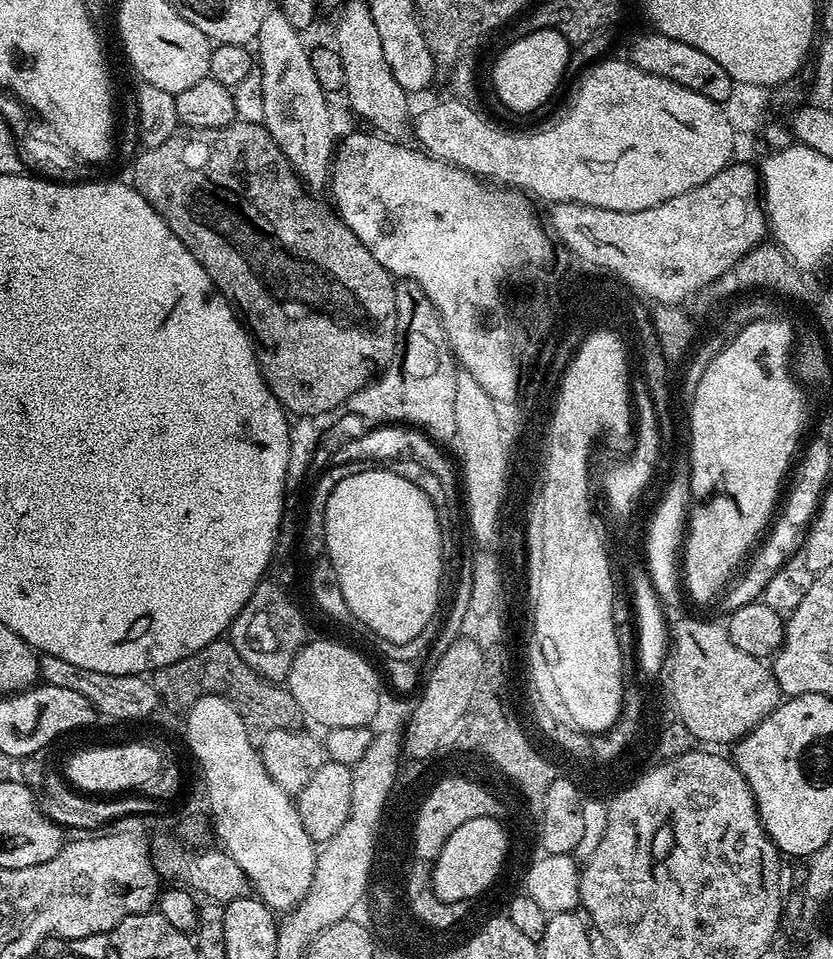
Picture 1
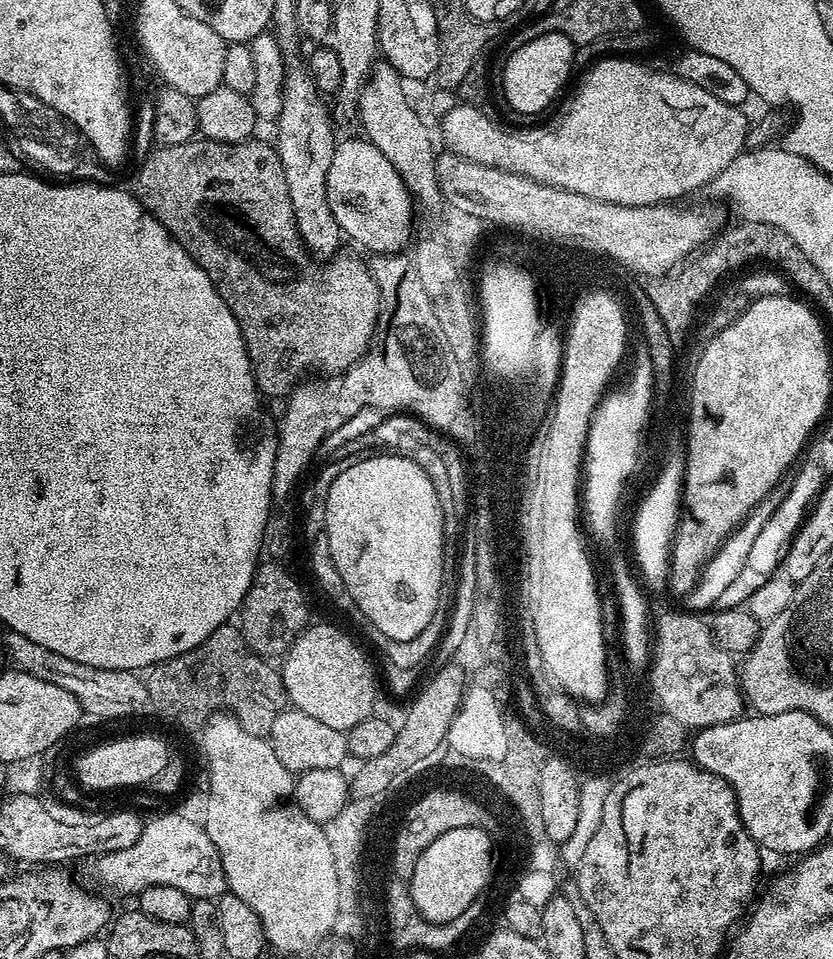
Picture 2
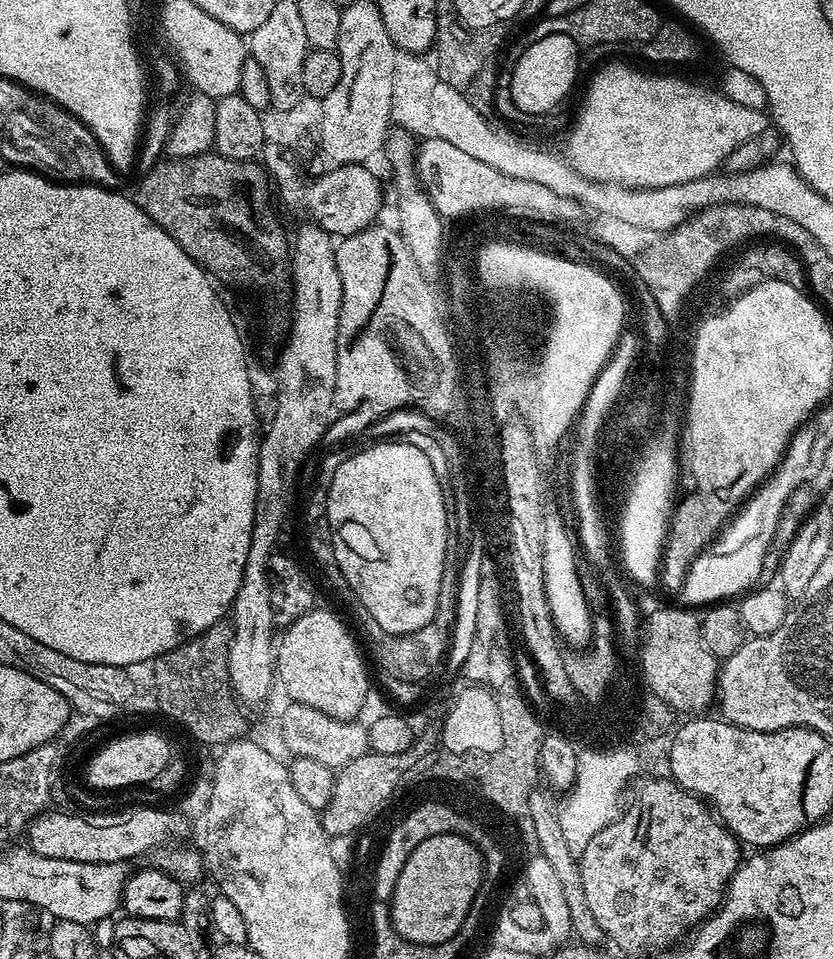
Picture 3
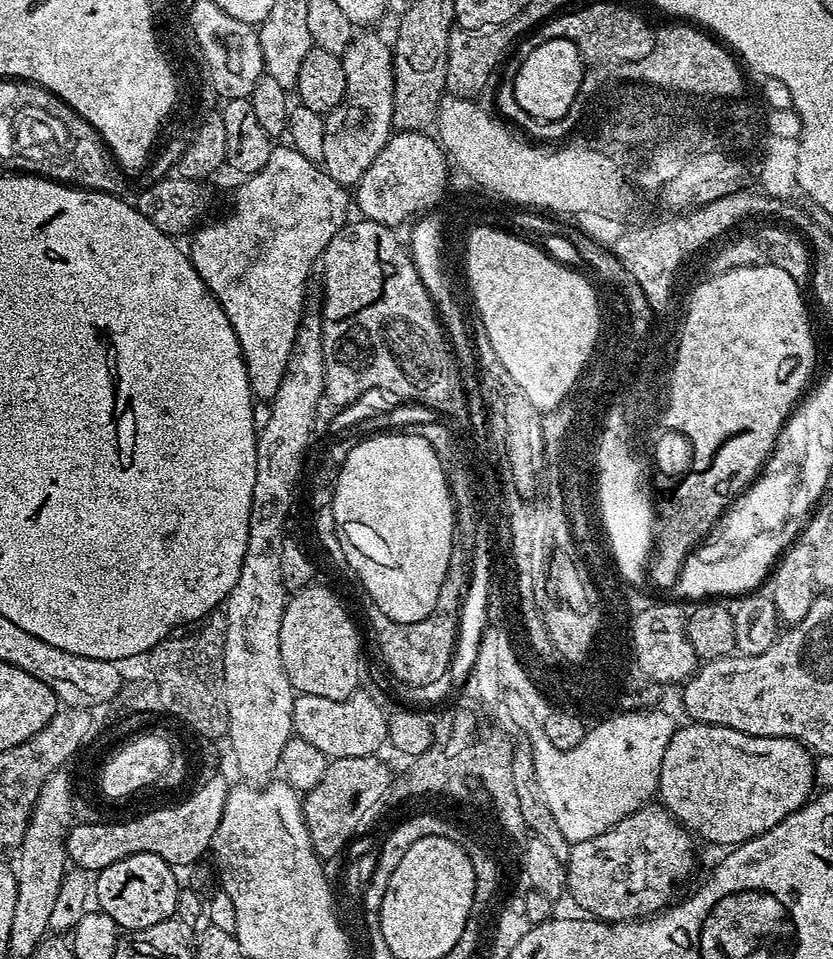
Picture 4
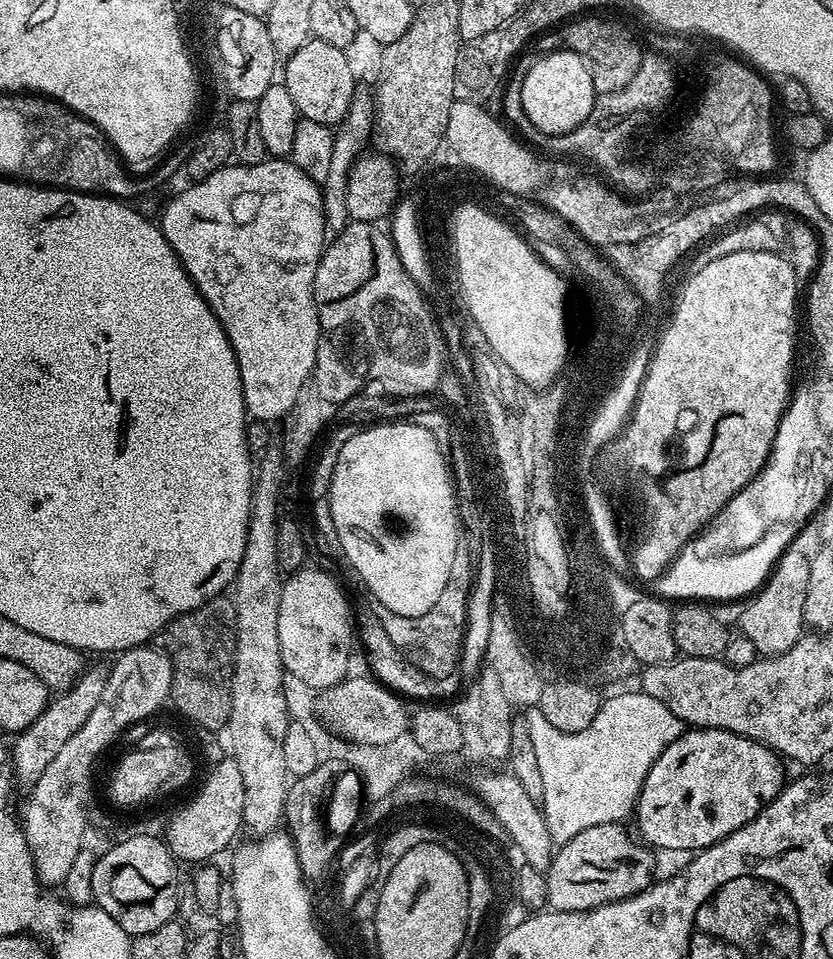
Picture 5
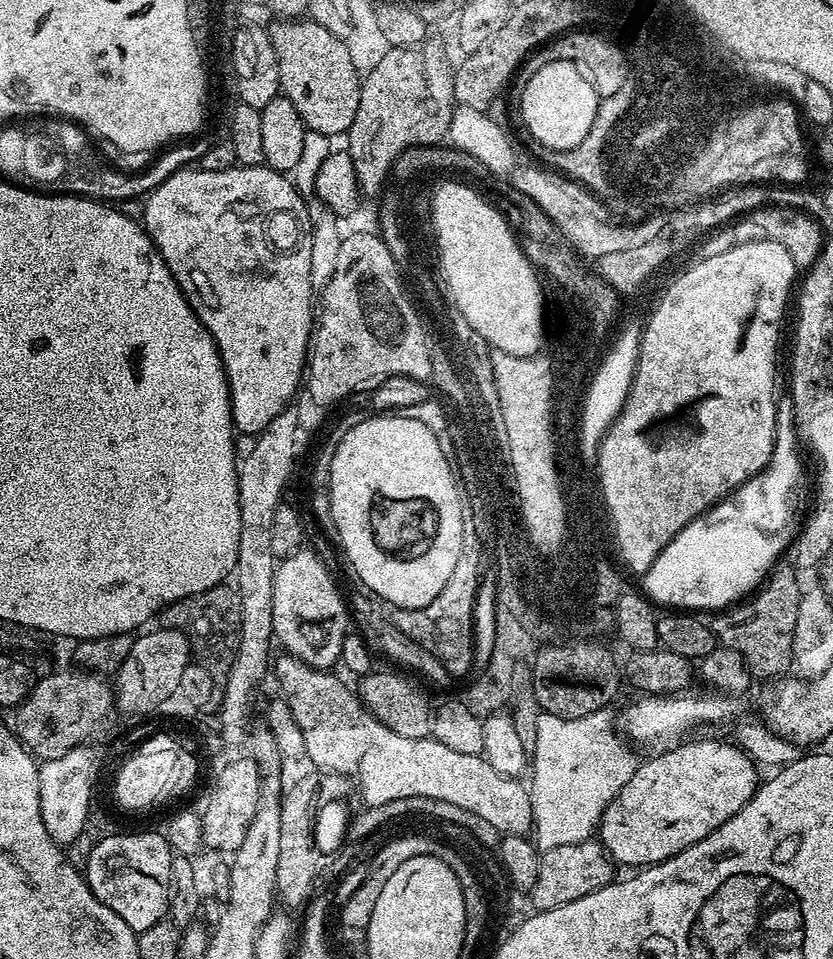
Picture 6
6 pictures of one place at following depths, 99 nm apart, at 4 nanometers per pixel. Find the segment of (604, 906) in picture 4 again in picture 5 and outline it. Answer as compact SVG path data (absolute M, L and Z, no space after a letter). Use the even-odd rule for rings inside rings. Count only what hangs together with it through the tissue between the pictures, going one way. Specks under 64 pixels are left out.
M620 822L590 826L553 851L546 873L547 907L551 911L585 912L619 900L629 900L653 883L653 849L623 827L625 825Z

